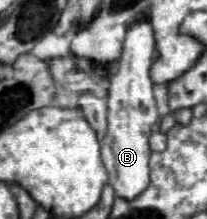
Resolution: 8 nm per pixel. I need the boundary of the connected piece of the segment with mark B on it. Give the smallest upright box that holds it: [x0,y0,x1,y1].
[101,19,159,199]

